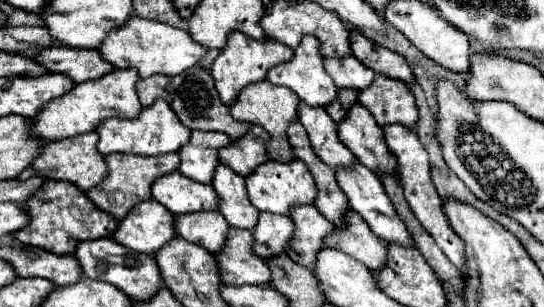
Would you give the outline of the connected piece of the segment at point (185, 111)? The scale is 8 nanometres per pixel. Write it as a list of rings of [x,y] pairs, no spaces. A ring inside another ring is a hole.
[[[199,65],[175,75],[175,77],[167,77],[167,75],[153,75],[149,79],[141,79],[137,83],[137,95],[143,107],[151,107],[157,99],[163,99],[171,105],[171,109],[177,113],[177,117],[181,119],[181,123],[185,127],[193,129],[201,129],[201,131],[221,131],[225,135],[229,135],[229,139],[241,139],[243,135],[247,135],[251,131],[249,123],[241,123],[235,121],[229,113],[229,107],[221,103],[217,89],[215,89],[215,81],[211,77],[209,71],[201,69]]]

